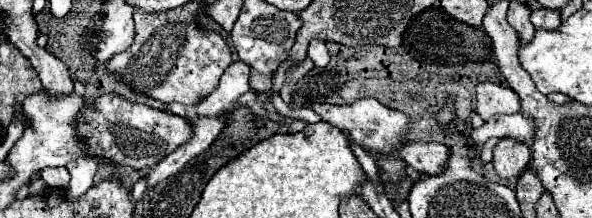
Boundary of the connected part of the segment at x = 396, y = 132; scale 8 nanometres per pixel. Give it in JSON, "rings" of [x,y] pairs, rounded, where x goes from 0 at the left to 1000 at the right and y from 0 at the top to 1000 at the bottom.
{"rings":[[[610,454],[593,482],[552,482],[552,472],[532,472],[529,509],[535,509],[546,555],[566,573],[569,592],[586,601],[603,665],[610,665],[623,702],[667,702],[681,665],[681,610],[691,592],[691,537],[674,528],[674,509],[664,509],[650,482],[644,482],[637,454]]]}

